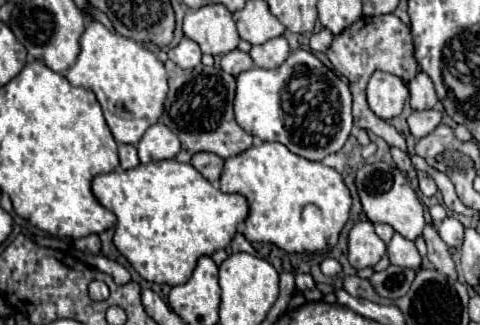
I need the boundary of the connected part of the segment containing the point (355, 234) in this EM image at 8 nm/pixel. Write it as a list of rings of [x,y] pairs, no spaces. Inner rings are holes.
[[[358,222],[348,234],[348,260],[360,270],[374,266],[386,254],[386,244],[376,236],[372,222]]]

